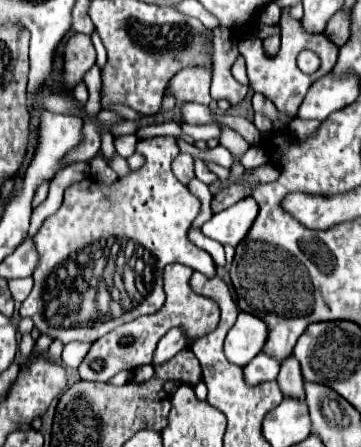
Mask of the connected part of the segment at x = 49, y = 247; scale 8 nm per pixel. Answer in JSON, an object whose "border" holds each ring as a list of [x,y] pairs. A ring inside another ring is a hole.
{"border":[[[160,136],[160,138],[148,138],[140,140],[136,146],[136,152],[140,152],[146,158],[146,164],[130,172],[128,176],[116,180],[110,188],[102,186],[96,182],[92,176],[88,176],[82,182],[72,184],[64,192],[64,202],[56,214],[44,220],[42,228],[34,236],[34,246],[38,252],[38,266],[32,274],[34,278],[34,288],[30,296],[22,302],[20,306],[20,316],[22,318],[32,318],[34,326],[40,330],[40,334],[50,336],[52,340],[60,340],[62,344],[68,344],[72,340],[84,340],[84,342],[94,342],[106,332],[114,330],[122,322],[128,322],[140,314],[150,314],[156,312],[164,304],[164,290],[162,290],[162,270],[166,264],[180,262],[184,266],[190,266],[192,270],[198,270],[206,276],[216,274],[214,260],[208,252],[196,248],[188,240],[188,228],[194,222],[194,218],[200,214],[200,200],[184,186],[178,182],[178,178],[172,174],[172,160],[178,156],[178,140],[174,136]],[[72,214],[88,214],[84,216],[84,222],[72,222]],[[102,238],[118,238],[122,240],[122,252],[130,256],[134,262],[134,272],[138,276],[146,276],[144,280],[150,282],[148,288],[136,290],[134,294],[130,292],[130,310],[126,310],[122,316],[112,318],[108,322],[94,322],[92,326],[76,326],[76,328],[54,328],[48,322],[46,316],[46,306],[48,302],[60,302],[62,296],[52,296],[50,290],[50,280],[52,274],[58,266],[62,266],[68,258],[78,254],[82,248],[86,248],[92,242],[98,242]],[[138,294],[138,298],[136,298]],[[148,310],[148,312],[144,312]]]}

